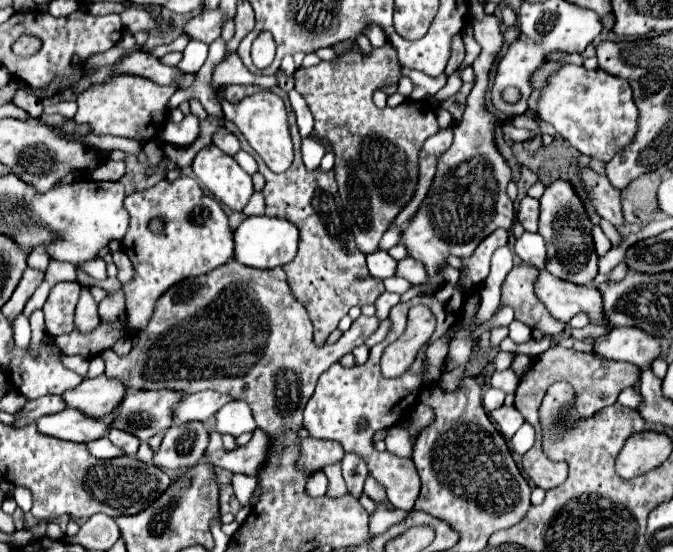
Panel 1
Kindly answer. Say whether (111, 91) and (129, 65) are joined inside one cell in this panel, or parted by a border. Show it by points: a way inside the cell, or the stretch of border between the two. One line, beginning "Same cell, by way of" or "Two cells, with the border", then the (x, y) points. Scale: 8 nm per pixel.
Two cells, with the border (112, 76), (141, 76), (142, 78), (152, 80), (152, 82), (155, 82), (159, 85), (178, 83), (179, 89)

